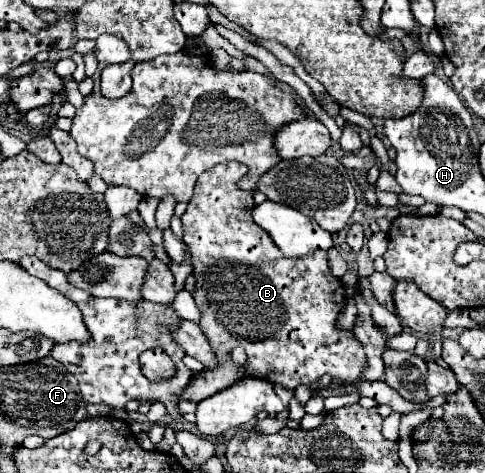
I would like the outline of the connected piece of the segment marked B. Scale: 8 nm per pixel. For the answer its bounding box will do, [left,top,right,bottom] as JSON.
[177,161,367,401]

